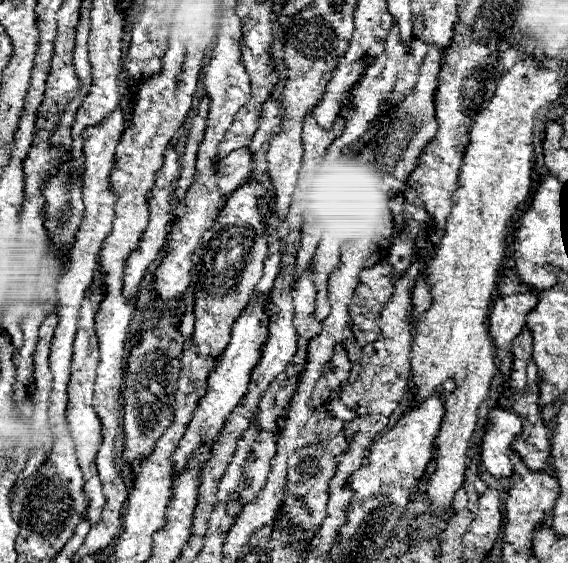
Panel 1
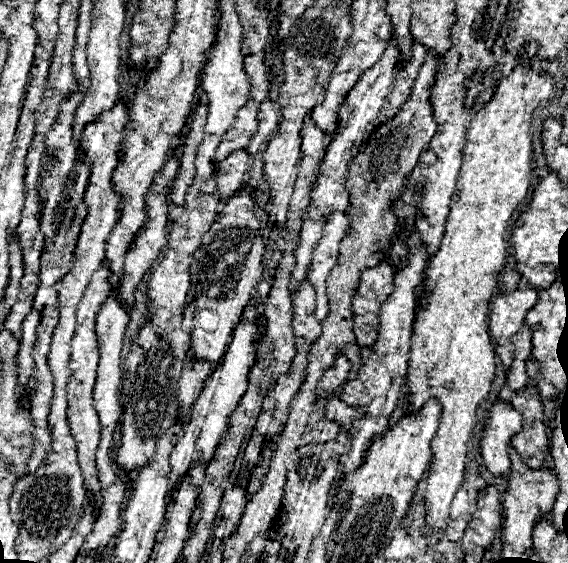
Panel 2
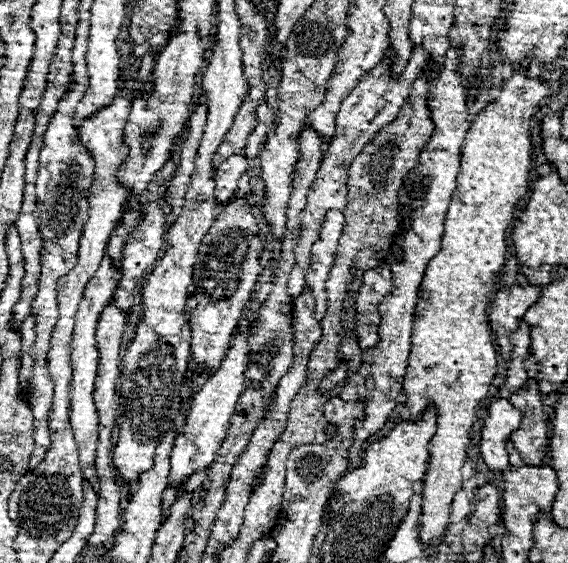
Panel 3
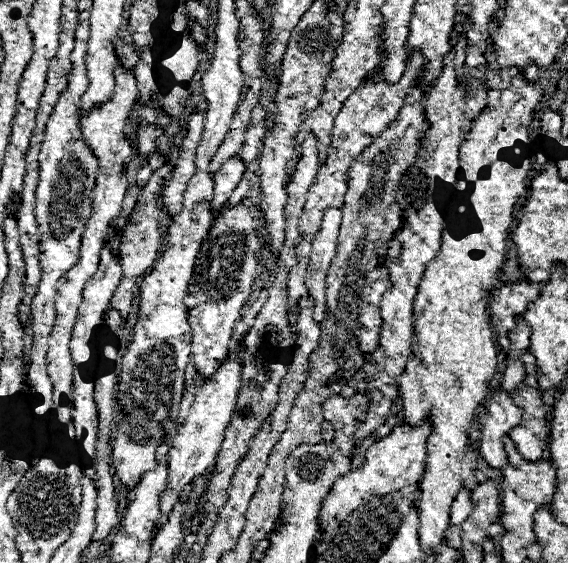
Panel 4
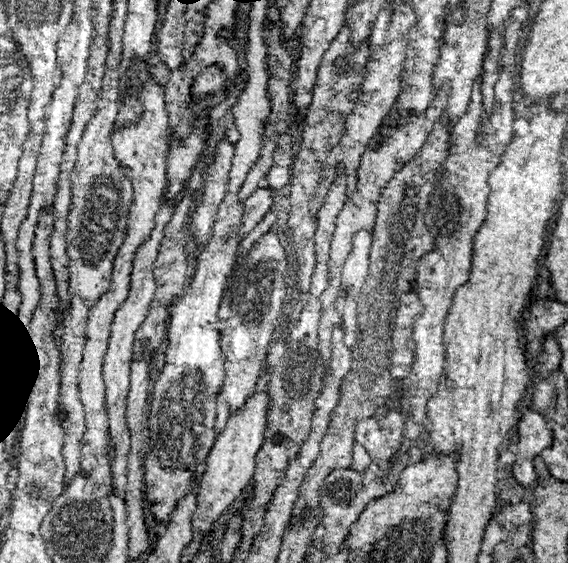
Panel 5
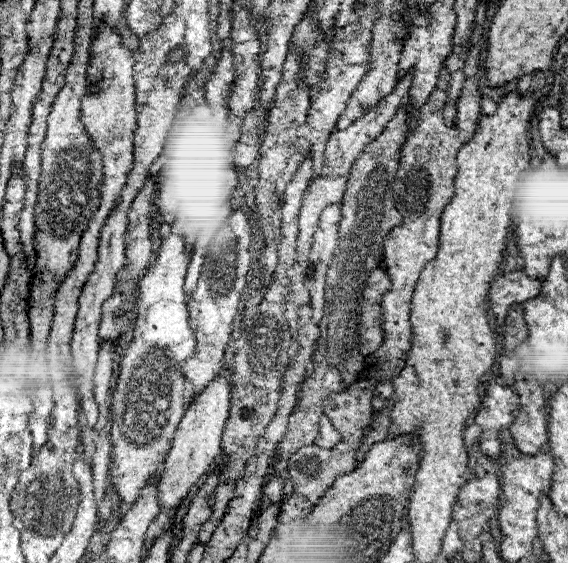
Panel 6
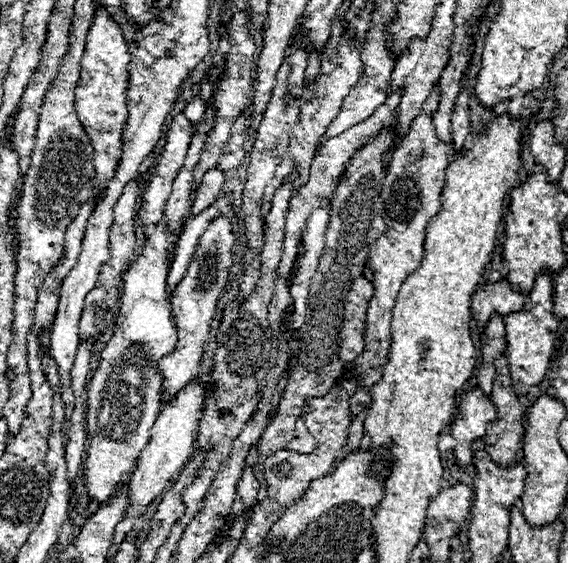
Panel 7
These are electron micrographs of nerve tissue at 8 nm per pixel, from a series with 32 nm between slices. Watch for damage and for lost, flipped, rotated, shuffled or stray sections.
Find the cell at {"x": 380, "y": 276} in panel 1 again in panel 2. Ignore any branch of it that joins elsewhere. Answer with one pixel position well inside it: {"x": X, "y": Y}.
{"x": 377, "y": 283}

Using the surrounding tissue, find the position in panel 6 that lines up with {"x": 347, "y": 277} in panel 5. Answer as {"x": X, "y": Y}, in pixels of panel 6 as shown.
{"x": 315, "y": 252}

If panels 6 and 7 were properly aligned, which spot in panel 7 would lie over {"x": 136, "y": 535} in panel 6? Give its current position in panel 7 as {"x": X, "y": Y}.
{"x": 106, "y": 529}

